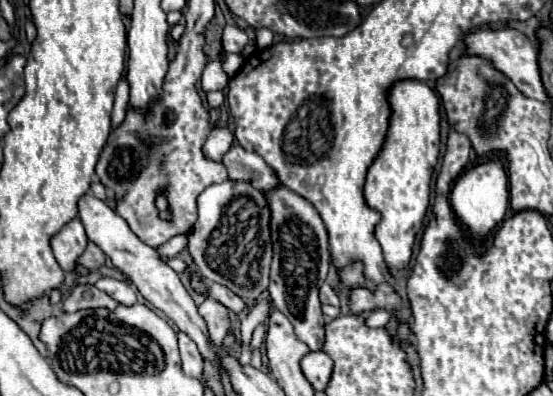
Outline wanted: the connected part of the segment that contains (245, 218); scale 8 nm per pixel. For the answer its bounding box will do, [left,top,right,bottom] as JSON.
[187,181,271,301]

